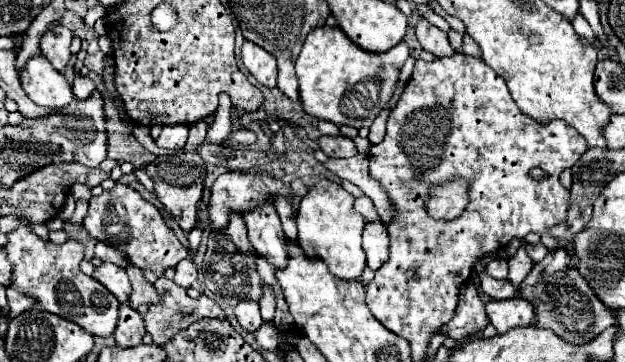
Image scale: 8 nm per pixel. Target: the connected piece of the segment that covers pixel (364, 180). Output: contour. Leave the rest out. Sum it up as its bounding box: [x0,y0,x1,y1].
[325,156,393,222]

